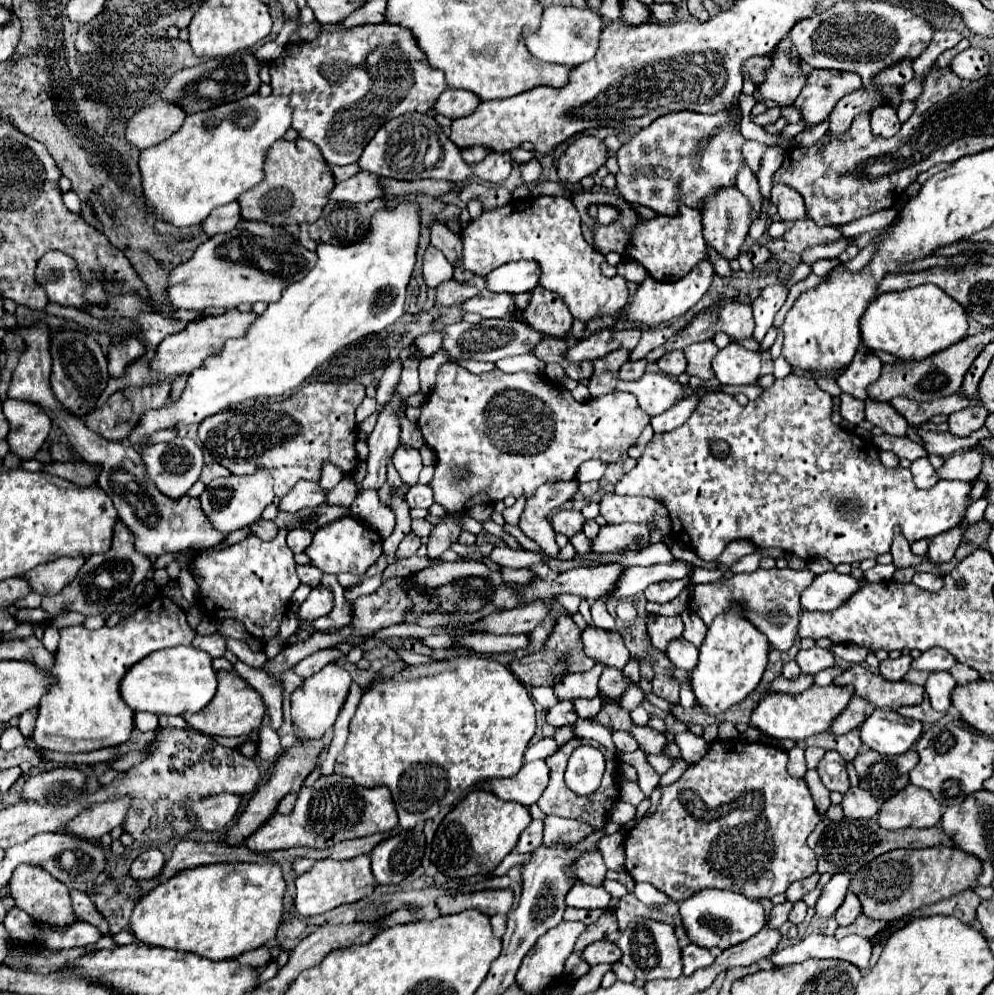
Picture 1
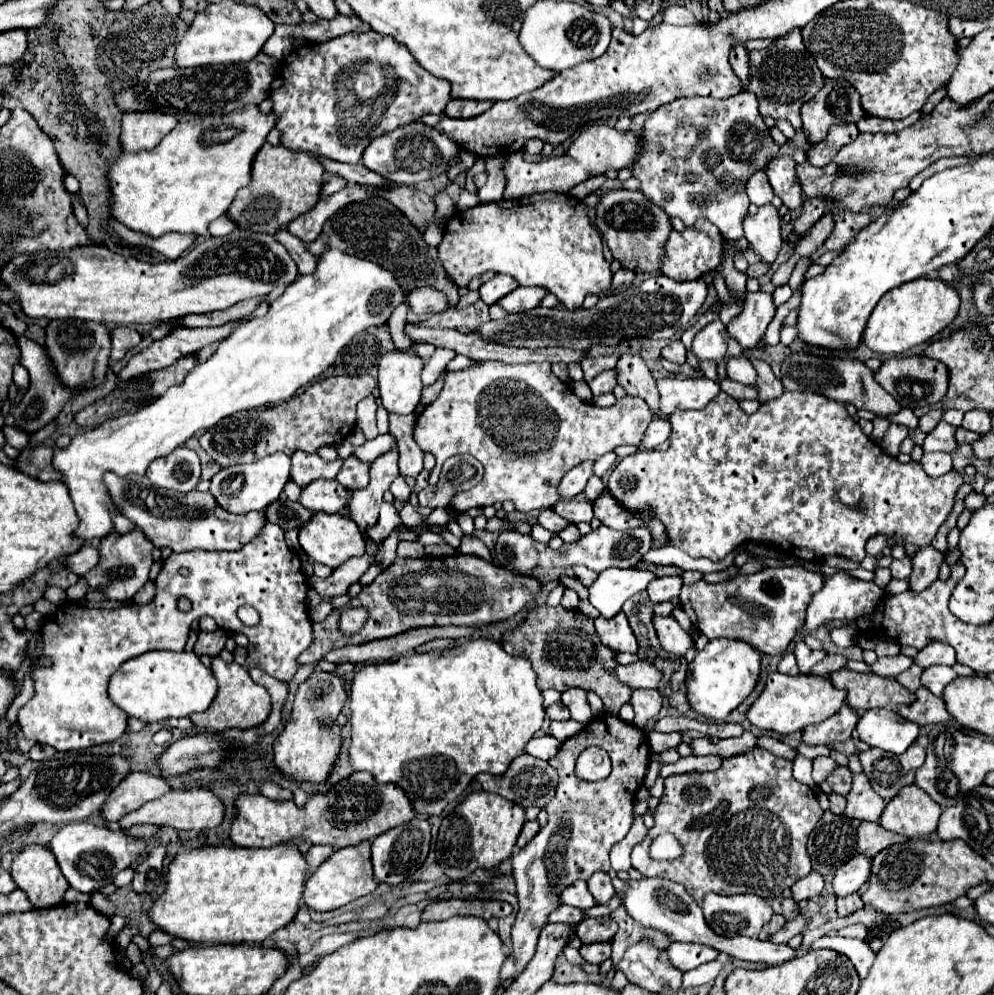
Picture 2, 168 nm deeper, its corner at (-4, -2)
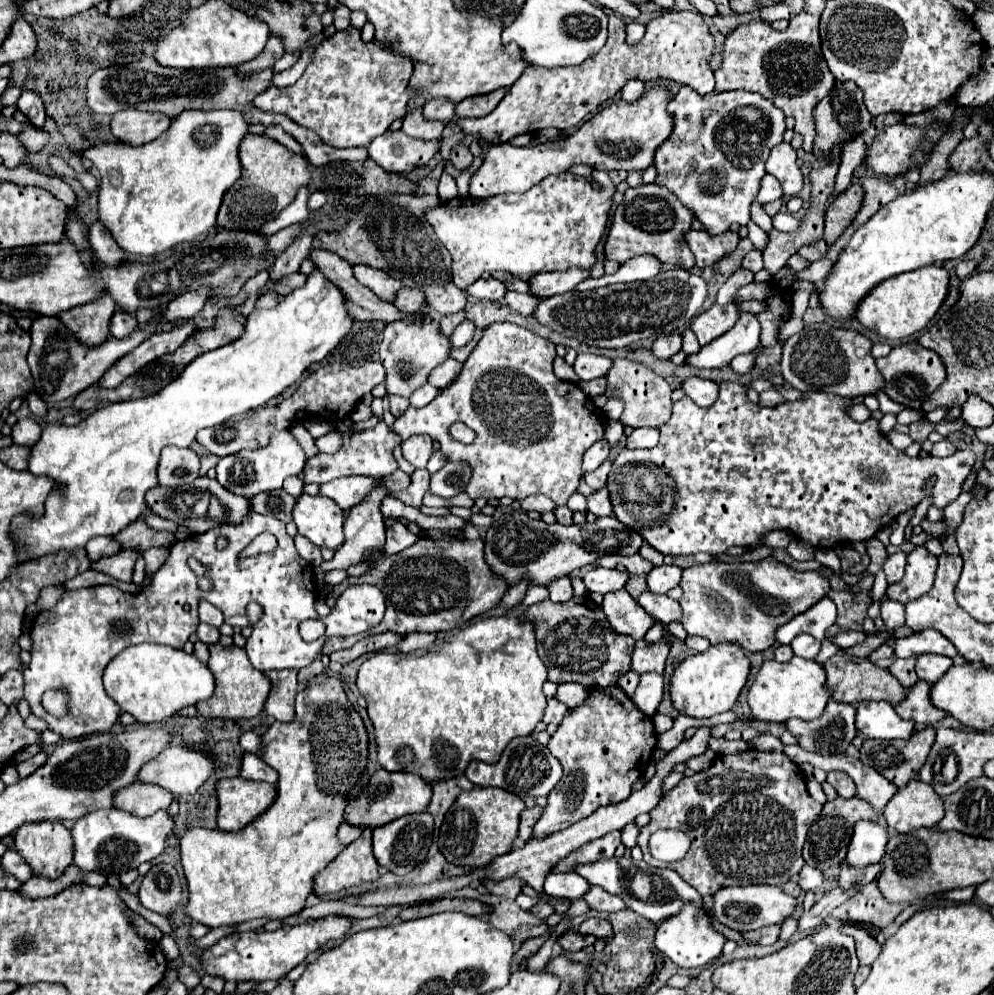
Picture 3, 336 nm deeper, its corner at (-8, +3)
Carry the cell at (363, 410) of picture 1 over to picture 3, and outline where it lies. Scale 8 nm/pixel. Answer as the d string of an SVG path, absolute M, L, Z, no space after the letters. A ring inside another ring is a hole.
M344 416L338 422L338 432L342 434L342 446L338 452L334 454L322 454L318 452L316 456L306 460L304 466L304 482L306 484L322 484L322 482L330 482L334 478L342 478L342 476L384 476L384 474L392 474L398 468L398 462L394 458L394 448L402 442L402 438L390 430L390 426L386 426L384 420L380 420L374 428L368 430L352 430L352 420L350 416Z

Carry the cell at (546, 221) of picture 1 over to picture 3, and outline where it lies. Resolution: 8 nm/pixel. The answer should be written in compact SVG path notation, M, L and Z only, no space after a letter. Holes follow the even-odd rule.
M594 170L592 180L602 184L600 192L596 192L590 186L588 178L562 172L556 176L546 176L540 184L532 186L528 192L522 192L522 194L498 194L498 196L490 196L484 200L470 198L470 196L458 196L444 204L438 204L436 208L426 208L424 218L434 228L438 240L452 254L454 284L460 290L464 290L464 286L480 278L482 272L498 272L498 270L510 272L512 276L520 280L530 280L532 276L540 272L568 270L568 266L592 268L596 262L594 248L606 230L612 196L616 192L616 186L612 184L608 172Z

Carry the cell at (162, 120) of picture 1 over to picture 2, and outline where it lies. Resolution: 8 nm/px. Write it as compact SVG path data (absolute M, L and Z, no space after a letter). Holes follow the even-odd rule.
M124 113L122 119L122 147L128 153L154 149L174 127L178 119L166 113Z

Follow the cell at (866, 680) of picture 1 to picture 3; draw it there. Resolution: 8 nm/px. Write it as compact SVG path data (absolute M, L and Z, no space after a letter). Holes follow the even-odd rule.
M838 650L830 660L824 662L824 670L826 670L826 688L830 692L830 698L836 702L848 702L848 704L860 704L862 700L884 700L890 702L892 706L896 706L898 702L902 702L906 690L900 686L900 682L896 682L896 678L884 670L878 668L876 664L872 664L868 658L854 658L850 654L846 654L846 650Z

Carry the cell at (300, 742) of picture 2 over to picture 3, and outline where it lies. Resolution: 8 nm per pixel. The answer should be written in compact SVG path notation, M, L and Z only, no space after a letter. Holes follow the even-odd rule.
M322 674L312 678L308 688L296 696L296 720L290 724L274 722L262 736L264 752L260 756L278 772L276 798L272 806L268 806L256 820L246 824L244 830L222 832L190 828L180 840L182 866L190 890L186 914L194 922L210 928L242 924L254 918L286 918L298 914L306 906L306 896L314 886L314 876L344 850L336 832L348 804L346 794L362 778L368 764L366 726L360 714L348 702L342 680L334 676Z

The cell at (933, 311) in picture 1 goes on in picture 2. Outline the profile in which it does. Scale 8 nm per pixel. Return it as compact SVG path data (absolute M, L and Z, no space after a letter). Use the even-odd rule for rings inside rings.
M940 279L908 281L902 287L888 291L888 295L880 299L880 303L874 307L868 319L862 341L874 353L900 355L916 345L930 341L934 335L944 331L958 317L958 309L960 309L960 295L952 285Z

